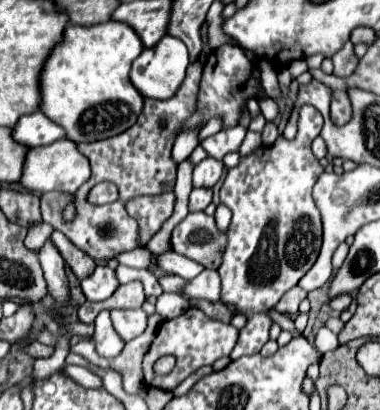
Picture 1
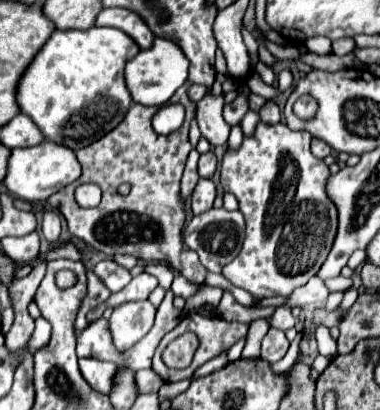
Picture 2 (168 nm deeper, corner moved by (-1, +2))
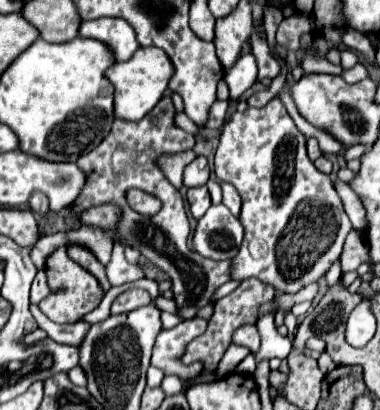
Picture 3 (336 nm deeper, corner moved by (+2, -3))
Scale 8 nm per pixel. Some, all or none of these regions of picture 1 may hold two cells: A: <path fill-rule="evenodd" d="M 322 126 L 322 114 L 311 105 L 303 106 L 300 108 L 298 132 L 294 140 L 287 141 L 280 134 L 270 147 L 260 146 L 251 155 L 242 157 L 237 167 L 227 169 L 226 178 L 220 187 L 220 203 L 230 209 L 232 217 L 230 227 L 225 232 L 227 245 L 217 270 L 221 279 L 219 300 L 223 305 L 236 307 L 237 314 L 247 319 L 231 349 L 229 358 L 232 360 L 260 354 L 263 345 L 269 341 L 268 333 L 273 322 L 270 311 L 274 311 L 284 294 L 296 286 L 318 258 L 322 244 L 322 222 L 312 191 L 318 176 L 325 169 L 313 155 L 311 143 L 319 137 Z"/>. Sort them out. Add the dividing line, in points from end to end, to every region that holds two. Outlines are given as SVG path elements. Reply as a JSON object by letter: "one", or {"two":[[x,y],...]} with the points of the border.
{"A":"one"}

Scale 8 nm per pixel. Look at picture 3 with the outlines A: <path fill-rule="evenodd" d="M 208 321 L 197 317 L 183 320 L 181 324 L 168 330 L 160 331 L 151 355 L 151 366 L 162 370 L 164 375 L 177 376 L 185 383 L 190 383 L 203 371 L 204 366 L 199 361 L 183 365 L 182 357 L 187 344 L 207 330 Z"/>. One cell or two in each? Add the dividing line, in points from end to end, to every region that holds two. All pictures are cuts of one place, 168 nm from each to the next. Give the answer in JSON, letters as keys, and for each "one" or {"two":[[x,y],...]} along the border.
{"A":"one"}

